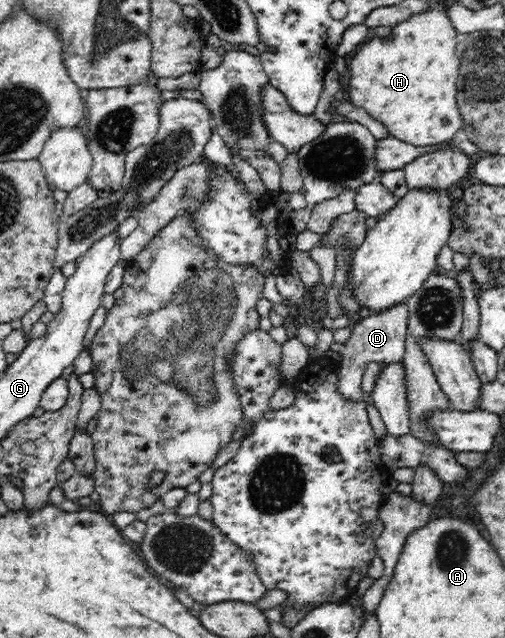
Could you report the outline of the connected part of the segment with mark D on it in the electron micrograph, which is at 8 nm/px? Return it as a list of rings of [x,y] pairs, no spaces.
[[[401,303],[383,312],[371,314],[361,319],[353,330],[347,344],[331,343],[330,351],[339,350],[343,354],[343,361],[337,372],[337,391],[343,395],[345,401],[372,403],[372,396],[362,387],[364,370],[367,362],[380,362],[381,364],[399,362],[406,351],[406,336],[408,333],[408,306]]]

